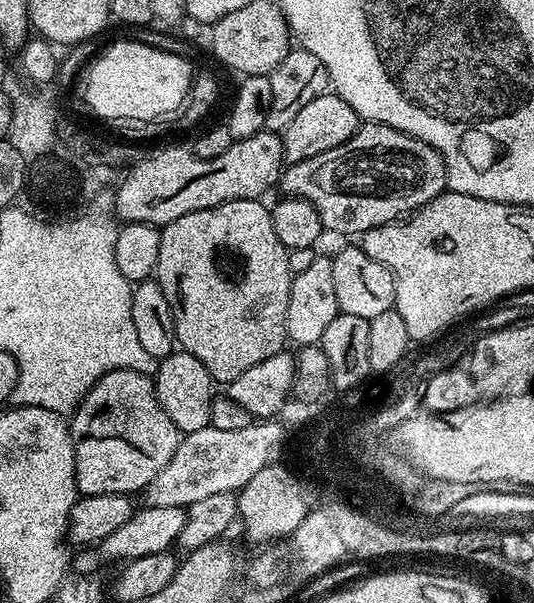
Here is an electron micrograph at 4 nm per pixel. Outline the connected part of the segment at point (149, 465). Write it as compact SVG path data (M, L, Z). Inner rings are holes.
M112 370L85 394L68 419L75 448L78 495L128 494L144 491L167 468L182 435L157 399L154 379L134 370Z

